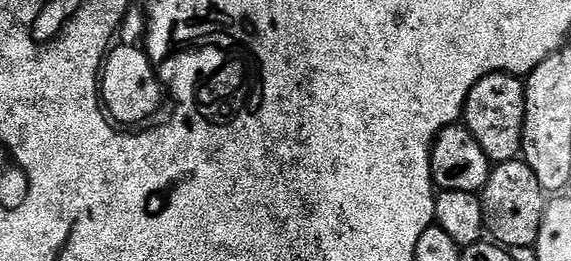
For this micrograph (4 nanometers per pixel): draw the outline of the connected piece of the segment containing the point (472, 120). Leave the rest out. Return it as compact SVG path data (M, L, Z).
M488 75L473 86L465 102L464 126L479 141L490 164L506 163L521 155L525 124L525 85L516 75Z

